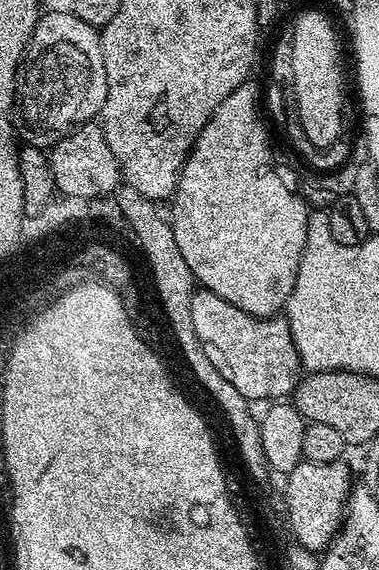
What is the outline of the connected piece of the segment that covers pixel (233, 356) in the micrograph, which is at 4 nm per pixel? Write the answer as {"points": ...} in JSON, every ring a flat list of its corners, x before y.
{"points":[[202,287,196,288,193,303,189,303,189,312,193,319,193,331,197,331,197,339,201,339,205,355,209,355,209,360,221,370,225,379,229,379,229,383,233,383,233,387,237,387,237,391,241,391,245,400,267,403,272,399,287,399,294,394,301,380,301,366,286,316,254,317]]}

